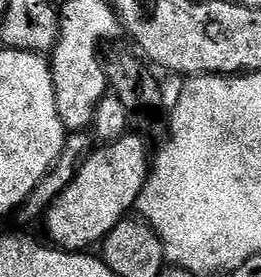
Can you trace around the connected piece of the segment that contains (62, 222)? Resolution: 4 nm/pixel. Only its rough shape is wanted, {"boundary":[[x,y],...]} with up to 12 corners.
{"boundary":[[126,134],[94,147],[49,205],[48,239],[100,245],[134,211],[151,152]]}

